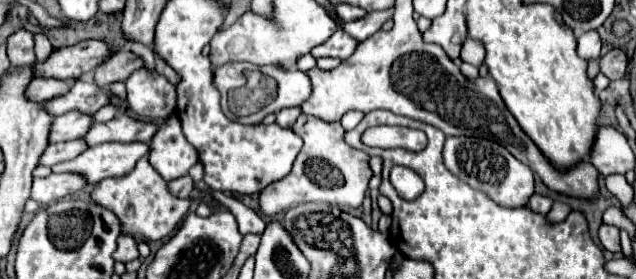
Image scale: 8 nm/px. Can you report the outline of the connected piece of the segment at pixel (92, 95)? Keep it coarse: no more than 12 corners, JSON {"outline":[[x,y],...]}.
{"outline":[[77,80],[65,96],[47,100],[51,116],[95,114],[115,96]]}

